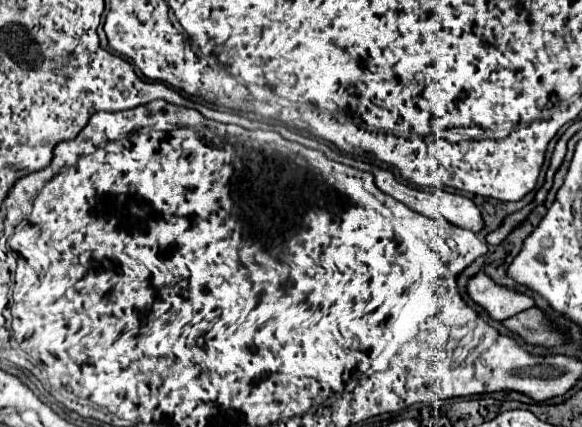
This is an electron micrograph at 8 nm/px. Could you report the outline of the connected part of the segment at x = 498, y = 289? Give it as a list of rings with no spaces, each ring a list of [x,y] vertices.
[[[477,272],[467,282],[467,294],[493,318],[505,320],[533,306],[533,300],[525,294],[517,294],[505,286],[495,284],[485,272]]]

